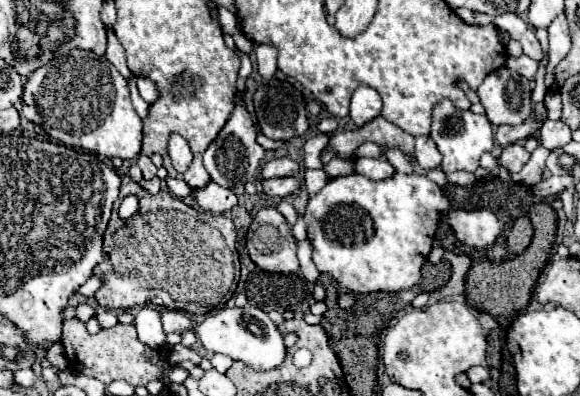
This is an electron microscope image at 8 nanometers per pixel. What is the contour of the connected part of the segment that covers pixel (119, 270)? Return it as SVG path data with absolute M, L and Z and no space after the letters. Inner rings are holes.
M123 175L119 199L125 195L137 195L141 207L129 221L113 221L113 217L109 221L103 239L105 259L93 269L95 275L105 279L95 293L99 305L107 305L109 309L129 309L153 303L167 309L181 309L191 315L219 309L235 281L233 261L237 259L237 233L233 221L219 217L219 229L211 227L199 219L197 209L185 205L179 197L173 197L169 191L151 195L139 183L129 179L129 175ZM193 219L199 219L197 227Z

